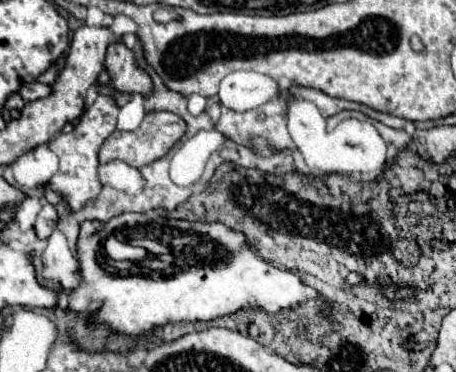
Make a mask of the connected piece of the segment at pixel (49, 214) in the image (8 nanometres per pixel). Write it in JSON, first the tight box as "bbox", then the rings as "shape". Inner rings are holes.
{"bbox":[35,203,59,239],"shape":[[[43,203],[39,215],[37,215],[37,221],[35,221],[35,231],[37,231],[37,237],[39,239],[47,239],[53,229],[57,227],[57,221],[59,221],[59,215],[57,215],[57,209],[51,205],[51,203]]]}

